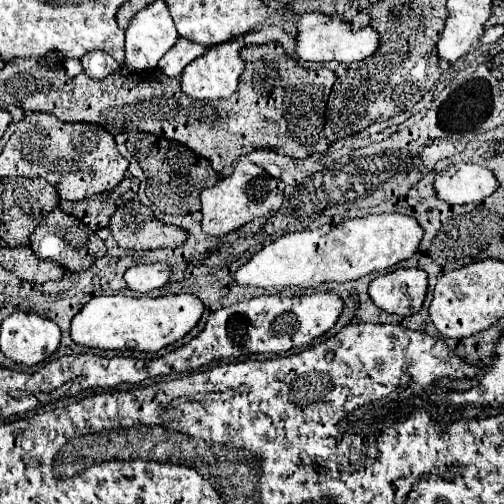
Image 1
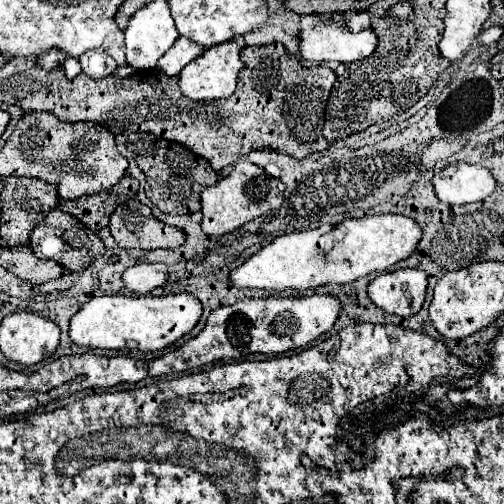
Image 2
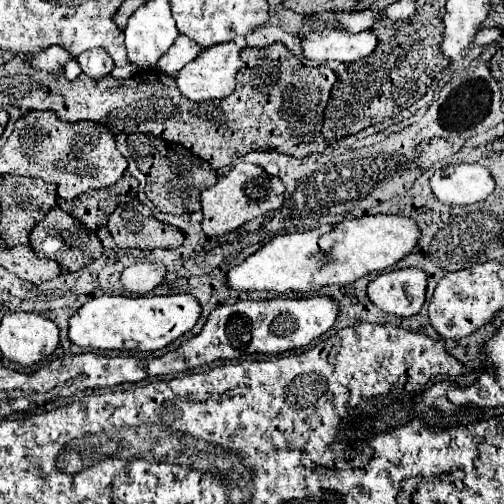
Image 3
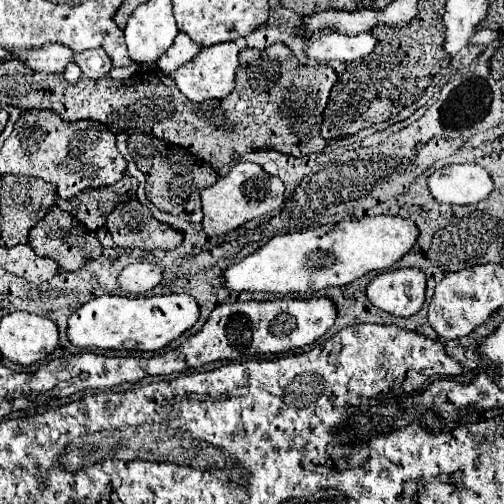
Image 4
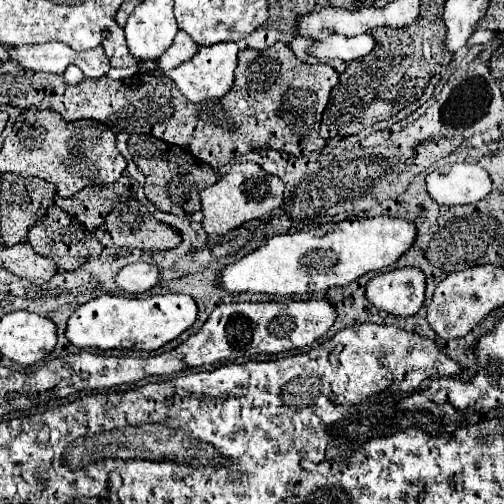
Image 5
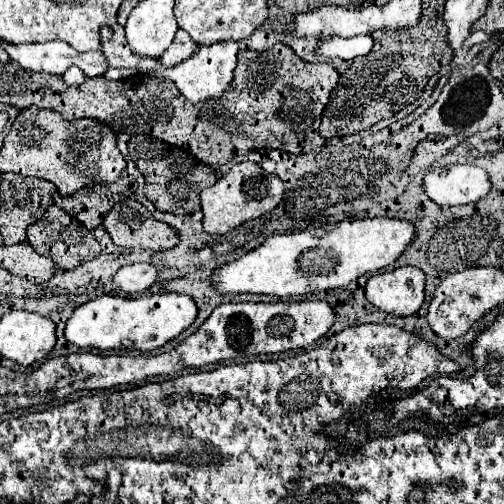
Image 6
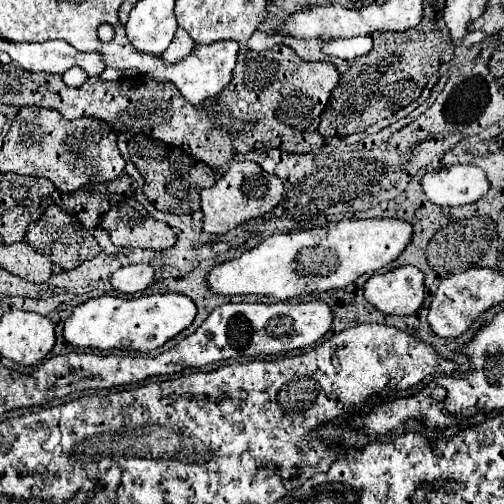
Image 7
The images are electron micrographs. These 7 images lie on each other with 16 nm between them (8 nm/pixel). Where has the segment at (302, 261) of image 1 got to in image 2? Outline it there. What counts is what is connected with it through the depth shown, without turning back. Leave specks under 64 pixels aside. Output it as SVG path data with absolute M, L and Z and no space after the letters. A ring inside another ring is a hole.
M378 214L344 220L336 226L320 226L308 232L294 232L274 238L230 272L230 286L258 288L272 292L316 290L324 284L348 284L370 272L384 272L408 258L422 236L420 226L400 214Z

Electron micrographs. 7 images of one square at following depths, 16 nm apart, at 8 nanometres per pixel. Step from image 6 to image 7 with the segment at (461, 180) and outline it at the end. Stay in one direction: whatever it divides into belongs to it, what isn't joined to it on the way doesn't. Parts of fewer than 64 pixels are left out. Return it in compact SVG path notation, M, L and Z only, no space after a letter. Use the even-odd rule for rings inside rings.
M454 164L426 172L422 178L426 198L436 206L472 204L488 192L488 180L480 168L472 164Z

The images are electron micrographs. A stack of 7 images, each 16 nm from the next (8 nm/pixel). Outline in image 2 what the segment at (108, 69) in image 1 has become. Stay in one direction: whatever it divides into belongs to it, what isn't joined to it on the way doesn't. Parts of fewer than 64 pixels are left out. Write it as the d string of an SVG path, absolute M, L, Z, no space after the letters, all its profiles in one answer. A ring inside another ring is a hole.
M100 48L84 52L84 56L80 56L78 62L82 66L82 72L88 74L90 78L104 78L112 74L112 70L116 68L116 62Z

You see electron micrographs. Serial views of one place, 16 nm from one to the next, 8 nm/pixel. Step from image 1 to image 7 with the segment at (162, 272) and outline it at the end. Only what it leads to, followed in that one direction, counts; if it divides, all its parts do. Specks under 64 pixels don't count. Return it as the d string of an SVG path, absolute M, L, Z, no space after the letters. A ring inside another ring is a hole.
M148 264L122 266L110 276L110 284L114 290L124 294L136 294L148 288L154 282L154 268Z

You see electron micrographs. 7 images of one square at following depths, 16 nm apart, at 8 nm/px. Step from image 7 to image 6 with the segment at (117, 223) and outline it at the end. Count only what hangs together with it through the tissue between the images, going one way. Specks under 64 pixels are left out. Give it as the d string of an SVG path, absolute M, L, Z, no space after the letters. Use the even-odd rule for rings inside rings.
M138 200L116 204L116 208L104 216L102 226L110 234L112 242L124 248L168 250L178 244L174 230L168 224L156 220Z

